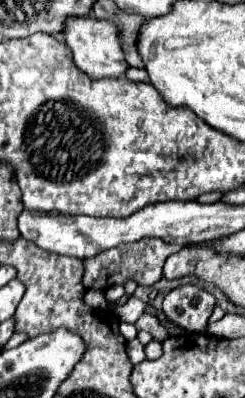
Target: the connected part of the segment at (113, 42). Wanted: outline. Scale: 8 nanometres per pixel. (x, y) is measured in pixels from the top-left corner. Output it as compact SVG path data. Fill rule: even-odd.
M89 16L87 18L69 18L67 28L63 32L63 40L71 48L71 54L73 54L77 68L95 80L119 78L129 68L125 54L123 54L123 48L121 48L121 28L113 22L95 20Z

